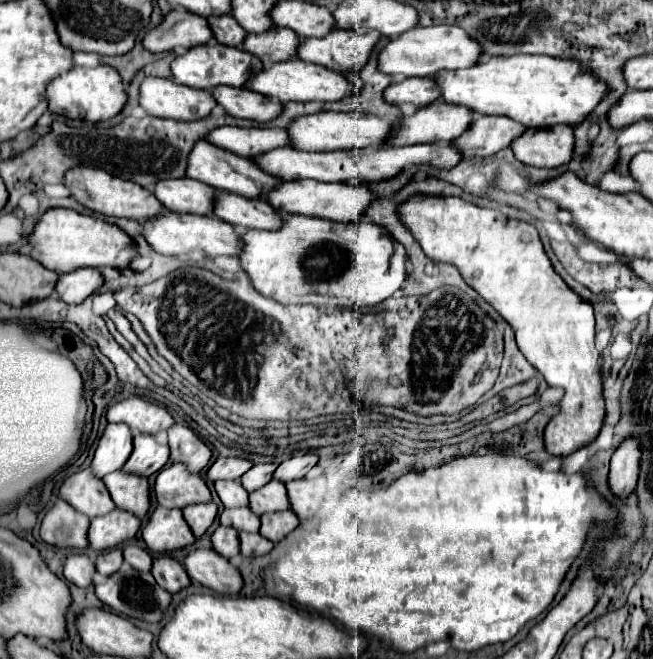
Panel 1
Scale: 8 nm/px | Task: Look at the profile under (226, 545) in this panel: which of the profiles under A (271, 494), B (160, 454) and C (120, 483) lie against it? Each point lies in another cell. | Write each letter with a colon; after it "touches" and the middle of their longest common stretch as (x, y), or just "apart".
A: apart
B: apart
C: apart

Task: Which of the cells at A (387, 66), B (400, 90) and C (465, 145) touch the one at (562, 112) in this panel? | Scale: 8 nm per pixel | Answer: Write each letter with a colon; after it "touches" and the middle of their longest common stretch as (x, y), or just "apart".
A: touches (459, 68)
B: touches (438, 87)
C: touches (502, 115)

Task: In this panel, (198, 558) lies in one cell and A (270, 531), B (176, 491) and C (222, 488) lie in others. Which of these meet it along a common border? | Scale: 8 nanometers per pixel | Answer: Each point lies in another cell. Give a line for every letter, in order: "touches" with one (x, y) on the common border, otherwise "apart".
A: apart
B: apart
C: apart

